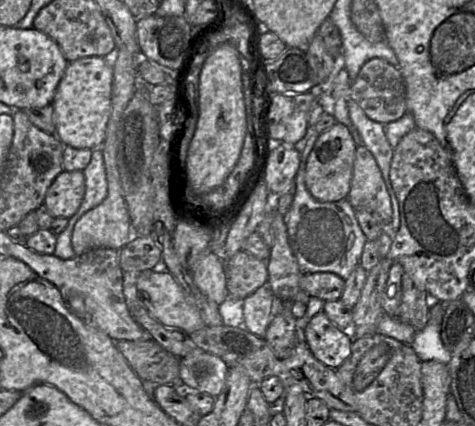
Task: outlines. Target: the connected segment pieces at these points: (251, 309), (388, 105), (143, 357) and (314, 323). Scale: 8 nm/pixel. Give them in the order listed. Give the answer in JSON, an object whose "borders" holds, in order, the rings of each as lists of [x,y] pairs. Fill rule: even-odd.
{"borders":[[[[268,282],[243,300],[243,312],[243,326],[252,334],[264,338],[276,314],[276,297]]],[[[381,58],[364,63],[351,83],[349,99],[357,102],[368,118],[382,125],[398,120],[407,111],[405,84],[400,70]]],[[[153,339],[115,341],[136,375],[148,386],[179,382],[180,358],[166,351]]],[[[321,311],[304,329],[305,341],[314,357],[330,368],[338,368],[350,355],[353,338]]]]}

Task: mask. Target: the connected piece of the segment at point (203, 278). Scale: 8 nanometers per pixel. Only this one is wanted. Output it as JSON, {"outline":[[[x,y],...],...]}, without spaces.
{"outline":[[[206,251],[201,255],[191,274],[196,286],[218,305],[229,297],[224,262],[215,253]]]}

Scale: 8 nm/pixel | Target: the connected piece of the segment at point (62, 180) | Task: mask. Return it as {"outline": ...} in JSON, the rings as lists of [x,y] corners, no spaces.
{"outline":[[[63,171],[48,188],[43,205],[54,219],[69,219],[79,209],[84,195],[83,171]]]}

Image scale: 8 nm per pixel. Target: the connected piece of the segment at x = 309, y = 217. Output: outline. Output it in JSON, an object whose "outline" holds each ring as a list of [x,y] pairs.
{"outline":[[[308,126],[308,140],[304,150],[300,153],[300,165],[295,177],[296,193],[288,213],[284,216],[287,234],[291,249],[303,274],[331,272],[346,280],[359,265],[367,238],[347,198],[336,202],[320,202],[310,194],[306,187],[306,163],[318,135],[314,127]]]}

